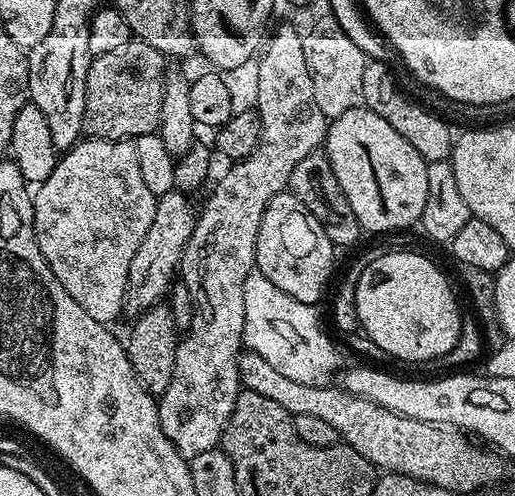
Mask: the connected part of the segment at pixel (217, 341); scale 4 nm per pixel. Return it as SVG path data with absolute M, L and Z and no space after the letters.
M279 26L270 31L262 47L259 62L259 79L255 82L255 98L259 101L257 111L261 124L259 143L247 158L232 161L227 171L219 178L219 183L211 190L207 203L201 206L195 219L193 236L183 253L181 282L189 288L193 304L193 320L190 330L182 335L175 353L173 372L169 388L158 395L159 419L165 436L185 459L191 459L201 452L209 452L220 445L223 429L227 427L233 404L241 389L239 380L239 356L244 349L245 332L245 280L256 269L257 232L261 232L261 216L269 208L273 196L287 190L289 172L297 168L297 163L305 156L316 153L324 145L329 120L317 105L313 96L313 80L305 65L303 34L291 26Z

